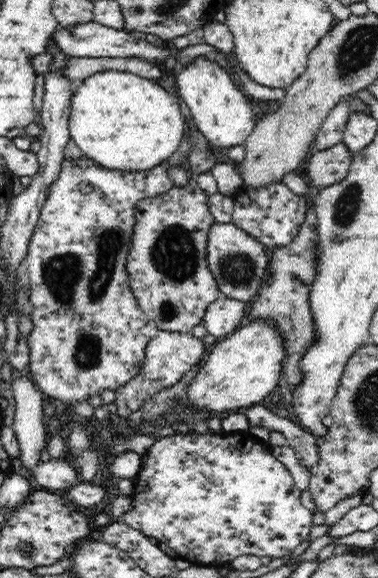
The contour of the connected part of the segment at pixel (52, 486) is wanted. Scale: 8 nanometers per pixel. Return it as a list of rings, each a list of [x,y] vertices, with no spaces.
[[[51,459],[39,462],[34,469],[34,478],[43,490],[66,490],[77,479],[78,470],[67,459]]]

